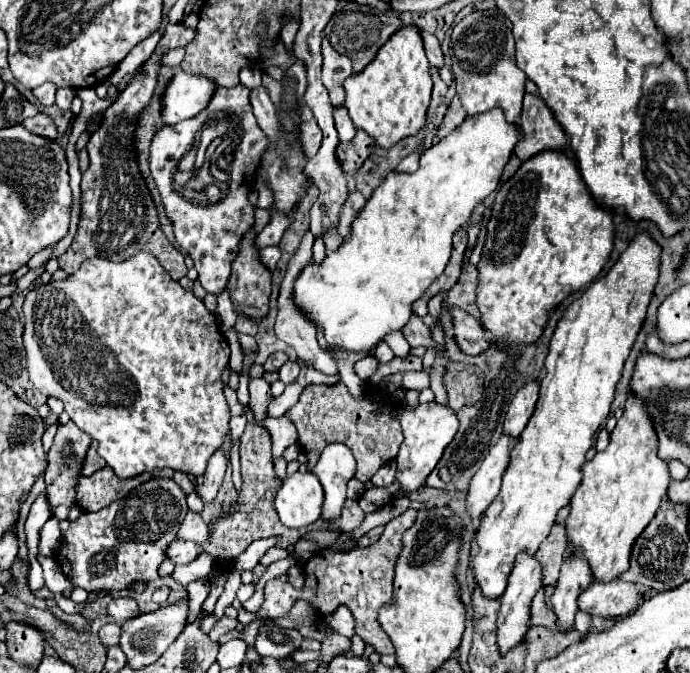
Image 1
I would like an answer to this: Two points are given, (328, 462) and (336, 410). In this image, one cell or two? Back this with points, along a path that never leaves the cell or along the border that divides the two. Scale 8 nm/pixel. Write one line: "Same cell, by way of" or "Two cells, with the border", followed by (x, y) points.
Two cells, with the border (312, 470), (327, 445), (343, 443), (343, 445), (347, 445), (351, 449), (356, 461), (354, 478)

